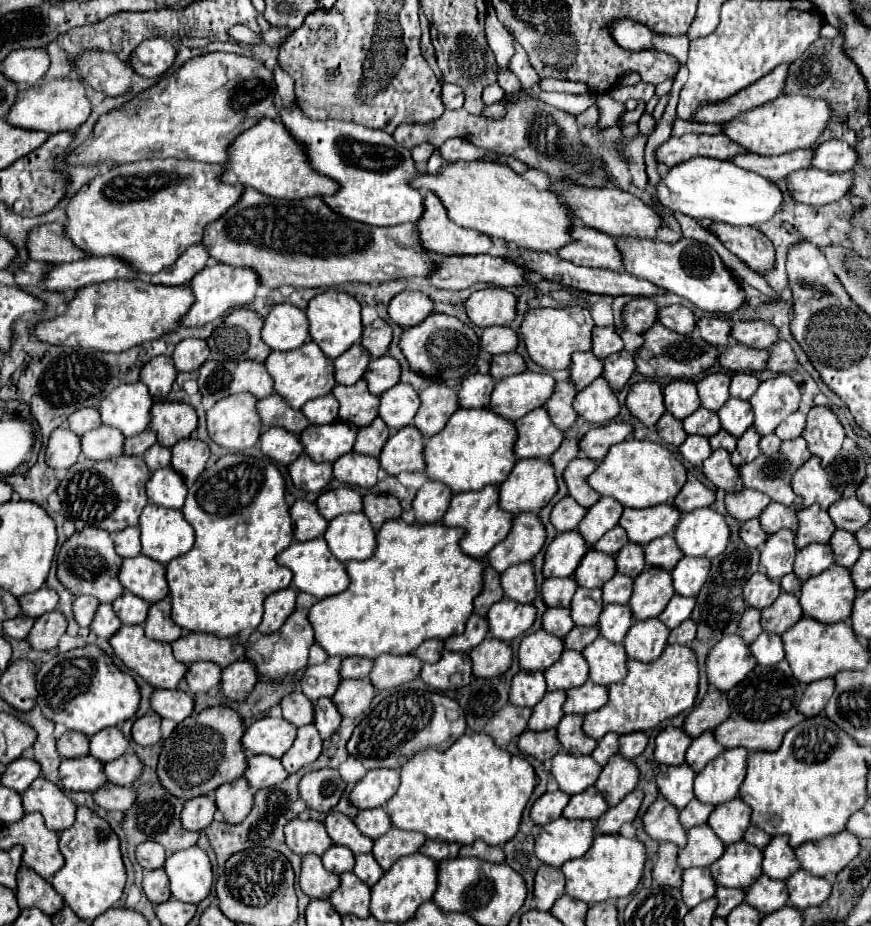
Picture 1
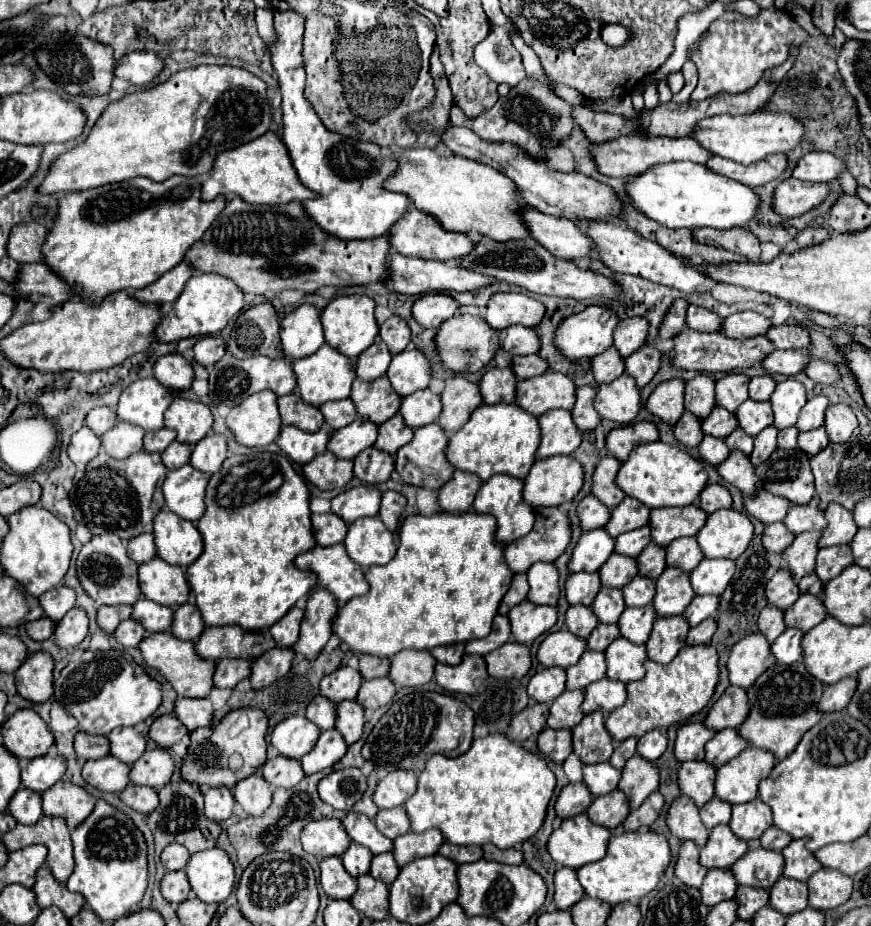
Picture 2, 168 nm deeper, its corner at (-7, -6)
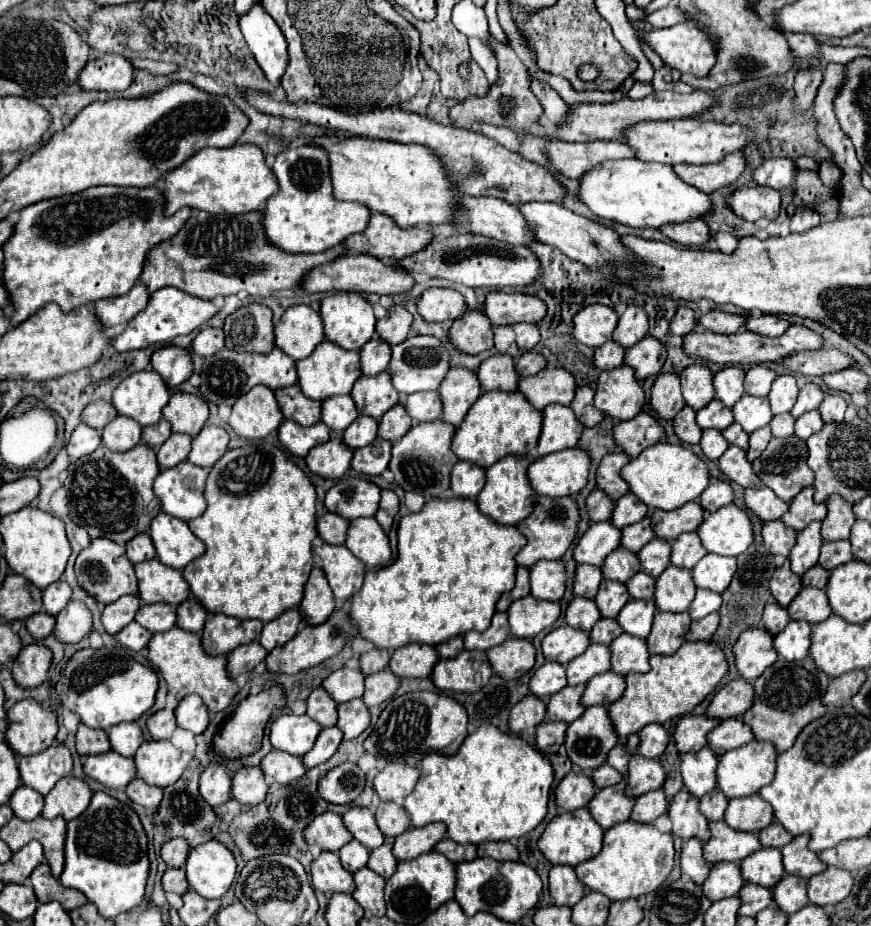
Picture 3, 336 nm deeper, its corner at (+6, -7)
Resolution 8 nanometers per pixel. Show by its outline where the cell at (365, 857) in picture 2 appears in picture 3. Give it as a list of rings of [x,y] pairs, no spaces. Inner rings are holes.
[[[351,840],[349,844],[345,844],[341,850],[339,850],[339,858],[341,858],[341,864],[345,870],[349,872],[357,872],[359,868],[363,868],[369,860],[369,850],[363,848],[363,844],[359,844],[357,840]]]

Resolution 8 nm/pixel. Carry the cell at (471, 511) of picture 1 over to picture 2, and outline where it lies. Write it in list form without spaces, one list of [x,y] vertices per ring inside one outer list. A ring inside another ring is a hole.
[[[496,475],[496,479],[488,479],[488,483],[484,483],[480,487],[480,491],[474,499],[474,505],[472,505],[474,511],[492,513],[496,517],[496,521],[498,521],[496,537],[504,545],[528,535],[528,531],[532,531],[534,509],[524,501],[522,489],[524,489],[524,479],[508,479],[508,475]]]

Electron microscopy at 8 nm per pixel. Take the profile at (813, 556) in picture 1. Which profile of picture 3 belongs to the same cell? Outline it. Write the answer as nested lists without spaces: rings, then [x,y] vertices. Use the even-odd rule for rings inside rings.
[[[839,540],[839,542],[825,542],[821,546],[821,556],[819,556],[819,566],[825,570],[833,570],[841,564],[847,564],[853,560],[851,554],[851,544],[849,540]]]

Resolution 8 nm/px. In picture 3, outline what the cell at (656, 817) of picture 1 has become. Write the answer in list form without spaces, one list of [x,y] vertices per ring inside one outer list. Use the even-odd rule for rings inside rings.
[[[685,790],[677,792],[669,804],[669,818],[673,822],[671,834],[687,840],[699,838],[701,842],[709,840],[709,828],[705,816],[699,812],[699,800]]]

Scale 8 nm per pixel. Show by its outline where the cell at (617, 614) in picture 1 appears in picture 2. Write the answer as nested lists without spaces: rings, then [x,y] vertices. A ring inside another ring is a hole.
[[[652,605],[628,607],[622,613],[618,627],[620,627],[622,637],[630,639],[632,643],[646,643],[646,639],[650,637],[654,621],[656,621],[656,611],[652,611]]]

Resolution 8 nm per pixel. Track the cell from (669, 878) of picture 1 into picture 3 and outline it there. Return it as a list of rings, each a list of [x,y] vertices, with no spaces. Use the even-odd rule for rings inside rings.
[[[691,838],[691,840],[683,842],[679,862],[681,862],[681,874],[689,876],[695,884],[703,884],[703,880],[707,878],[707,872],[709,872],[709,864],[701,856],[699,838]]]

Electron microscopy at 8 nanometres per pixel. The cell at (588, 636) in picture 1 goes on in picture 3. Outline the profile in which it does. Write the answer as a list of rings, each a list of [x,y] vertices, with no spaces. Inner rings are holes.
[[[601,618],[589,632],[591,644],[611,644],[611,640],[615,640],[619,634],[621,634],[619,624],[615,624],[615,620],[607,620],[607,618]]]

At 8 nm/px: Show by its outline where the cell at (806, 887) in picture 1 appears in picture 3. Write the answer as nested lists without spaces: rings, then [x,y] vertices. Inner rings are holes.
[[[827,866],[827,870],[807,880],[807,898],[815,906],[829,908],[845,900],[845,896],[851,890],[851,884],[853,884],[851,872],[835,866]]]

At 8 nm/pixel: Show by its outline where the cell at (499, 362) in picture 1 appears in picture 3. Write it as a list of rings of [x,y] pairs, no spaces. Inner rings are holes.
[[[525,352],[515,360],[515,370],[521,378],[525,376],[535,376],[539,370],[545,368],[545,358],[539,352]]]

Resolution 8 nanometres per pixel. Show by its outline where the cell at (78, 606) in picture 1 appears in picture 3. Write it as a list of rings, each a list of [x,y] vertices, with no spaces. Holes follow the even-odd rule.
[[[123,596],[117,602],[111,602],[105,606],[101,614],[101,622],[109,634],[119,632],[123,626],[127,626],[133,618],[135,612],[139,610],[141,600],[137,596]]]

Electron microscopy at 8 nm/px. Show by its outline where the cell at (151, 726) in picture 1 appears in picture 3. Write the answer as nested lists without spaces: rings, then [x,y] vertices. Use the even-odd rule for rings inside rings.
[[[167,708],[155,712],[147,720],[147,730],[149,730],[151,738],[155,738],[155,740],[169,740],[175,728],[177,728],[177,724],[175,724],[173,710],[167,710]]]

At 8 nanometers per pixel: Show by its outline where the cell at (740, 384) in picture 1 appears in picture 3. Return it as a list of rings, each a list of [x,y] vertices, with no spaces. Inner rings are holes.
[[[759,364],[759,366],[751,366],[745,374],[745,392],[751,396],[759,396],[765,398],[771,382],[777,378],[777,374],[773,370],[769,370],[767,366]]]

